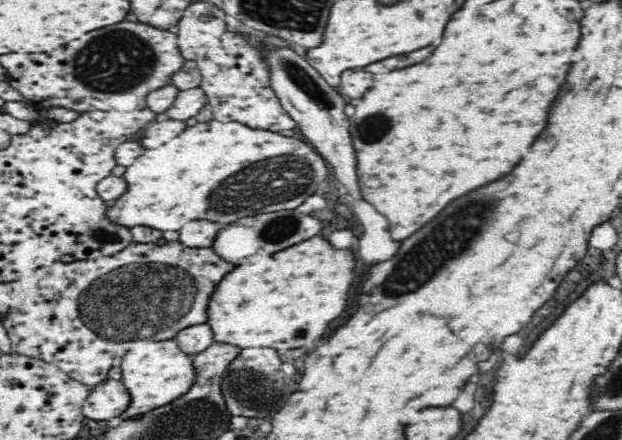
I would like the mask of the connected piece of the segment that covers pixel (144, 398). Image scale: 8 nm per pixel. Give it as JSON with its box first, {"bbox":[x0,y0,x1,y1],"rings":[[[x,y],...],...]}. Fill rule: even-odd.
{"bbox":[119,338,195,420],"rings":[[[175,338],[163,341],[141,340],[126,350],[120,363],[122,382],[131,396],[131,405],[119,417],[124,420],[131,416],[153,411],[157,407],[169,405],[171,401],[185,395],[195,383],[193,355],[179,348]]]}

